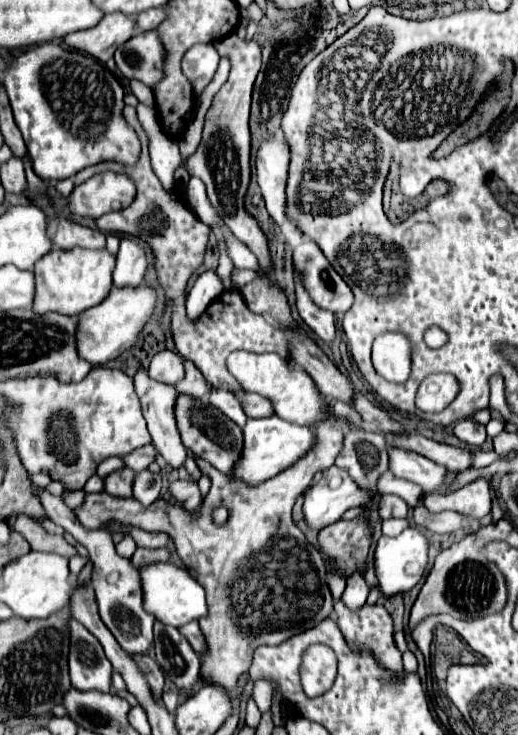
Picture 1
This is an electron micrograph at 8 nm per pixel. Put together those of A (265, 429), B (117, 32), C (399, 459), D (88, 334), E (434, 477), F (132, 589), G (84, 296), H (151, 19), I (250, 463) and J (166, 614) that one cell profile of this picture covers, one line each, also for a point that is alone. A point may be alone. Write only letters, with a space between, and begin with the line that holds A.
A I
B
C E
D
F
G
H
J

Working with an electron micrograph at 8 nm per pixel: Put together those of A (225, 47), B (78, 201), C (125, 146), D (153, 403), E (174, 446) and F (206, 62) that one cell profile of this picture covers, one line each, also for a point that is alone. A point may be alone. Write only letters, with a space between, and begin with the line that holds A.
A
B
C
D E
F

